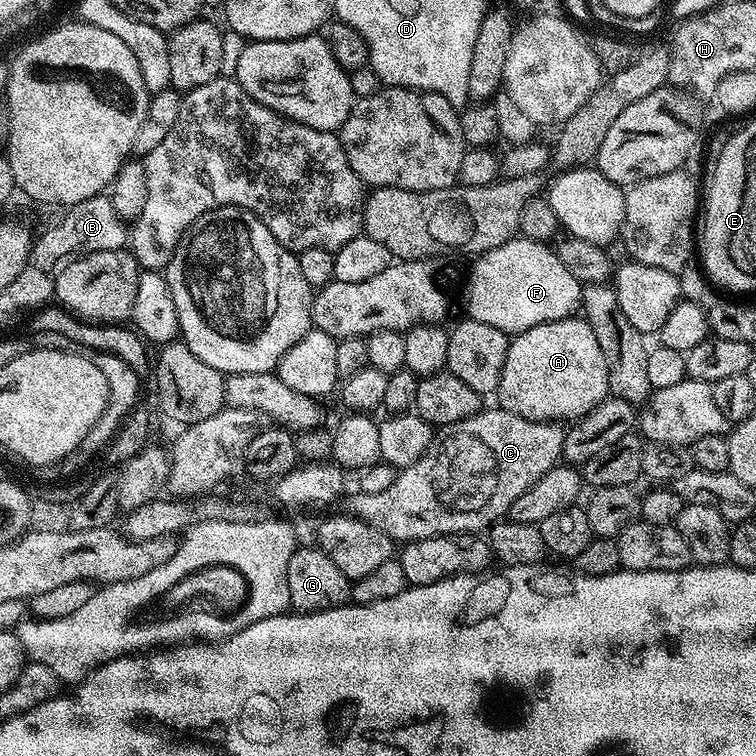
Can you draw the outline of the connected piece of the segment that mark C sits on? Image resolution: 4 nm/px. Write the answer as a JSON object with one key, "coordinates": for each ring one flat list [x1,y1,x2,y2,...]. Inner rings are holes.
{"coordinates":[[499,406,485,407,470,418,462,418,462,422,436,428,422,458,401,469,389,488,379,494,355,491,347,500,345,509,402,544,428,537,485,531,507,515,520,494,532,488,538,478,559,463,563,457,565,431,565,425,560,422,527,420]]}

